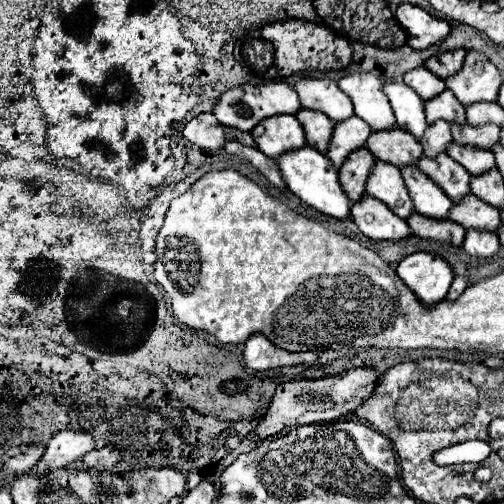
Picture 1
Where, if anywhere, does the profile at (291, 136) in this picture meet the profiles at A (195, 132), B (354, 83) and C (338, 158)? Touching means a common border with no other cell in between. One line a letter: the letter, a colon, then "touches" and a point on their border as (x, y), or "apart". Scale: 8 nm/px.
A: touches (253, 138)
B: apart
C: apart

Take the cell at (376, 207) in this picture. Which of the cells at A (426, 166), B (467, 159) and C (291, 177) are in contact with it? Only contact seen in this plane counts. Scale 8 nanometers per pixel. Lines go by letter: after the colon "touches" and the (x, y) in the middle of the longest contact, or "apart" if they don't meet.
A: apart
B: apart
C: touches (350, 211)

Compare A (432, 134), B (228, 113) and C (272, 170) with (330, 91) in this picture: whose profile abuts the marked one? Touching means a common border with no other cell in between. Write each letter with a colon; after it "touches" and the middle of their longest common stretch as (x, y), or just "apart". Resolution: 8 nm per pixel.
A: apart
B: touches (298, 96)
C: apart

